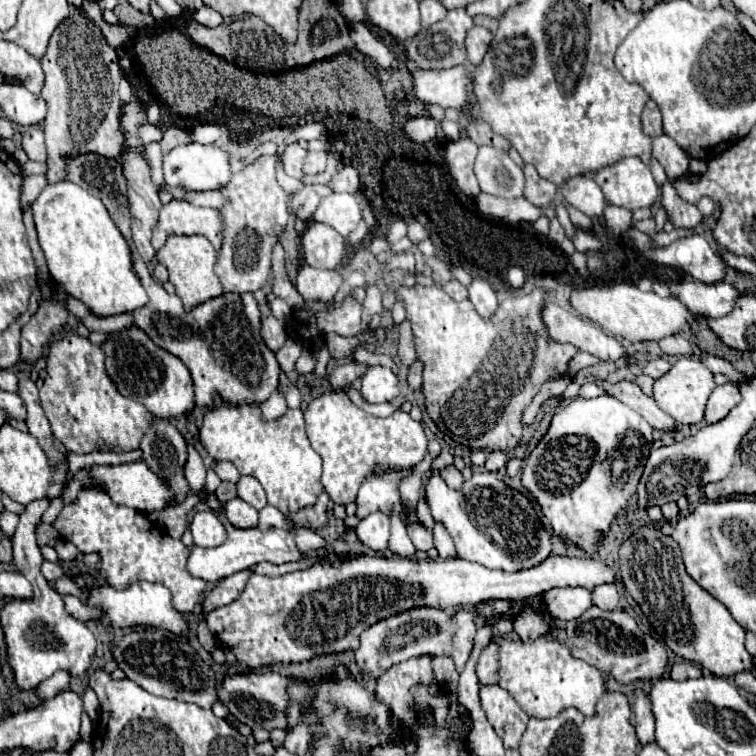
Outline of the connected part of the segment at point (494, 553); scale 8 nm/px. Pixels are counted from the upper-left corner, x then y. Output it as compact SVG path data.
M432 470L424 498L438 524L452 536L458 556L468 562L482 564L504 572L532 568L550 556L550 534L536 516L530 500L494 478L490 472L474 474L454 490L446 486L440 470Z

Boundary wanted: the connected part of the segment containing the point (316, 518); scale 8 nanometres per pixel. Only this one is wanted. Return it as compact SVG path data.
M324 492L320 494L318 502L312 508L304 508L296 514L288 514L288 518L292 518L296 524L300 524L304 528L320 528L320 526L328 524L328 514L326 514L328 500L330 500L330 496Z

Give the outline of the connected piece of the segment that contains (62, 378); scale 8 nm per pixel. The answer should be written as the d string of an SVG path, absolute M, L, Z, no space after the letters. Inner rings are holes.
M66 332L62 340L50 344L46 372L40 404L52 424L54 436L66 450L78 454L100 450L130 452L140 446L144 430L148 430L154 416L140 402L116 392L116 386L104 372L104 352L100 352L100 346L74 332Z

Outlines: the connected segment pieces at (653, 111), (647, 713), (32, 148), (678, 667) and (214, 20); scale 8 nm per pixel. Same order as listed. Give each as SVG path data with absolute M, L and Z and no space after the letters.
M652 100L646 102L644 112L642 112L642 132L650 138L656 138L662 134L662 116L660 116L658 106Z
M646 692L634 694L634 726L636 726L636 738L642 746L654 742L654 716Z
M30 126L22 134L22 148L26 150L30 160L36 162L46 162L46 144L44 144L44 132L40 126Z
M676 662L670 666L670 678L674 680L686 680L686 678L696 678L700 676L700 666L694 662Z
M202 6L200 10L192 12L192 20L196 20L202 26L208 26L208 28L214 28L214 26L222 24L222 16L216 10L212 10L210 6Z

